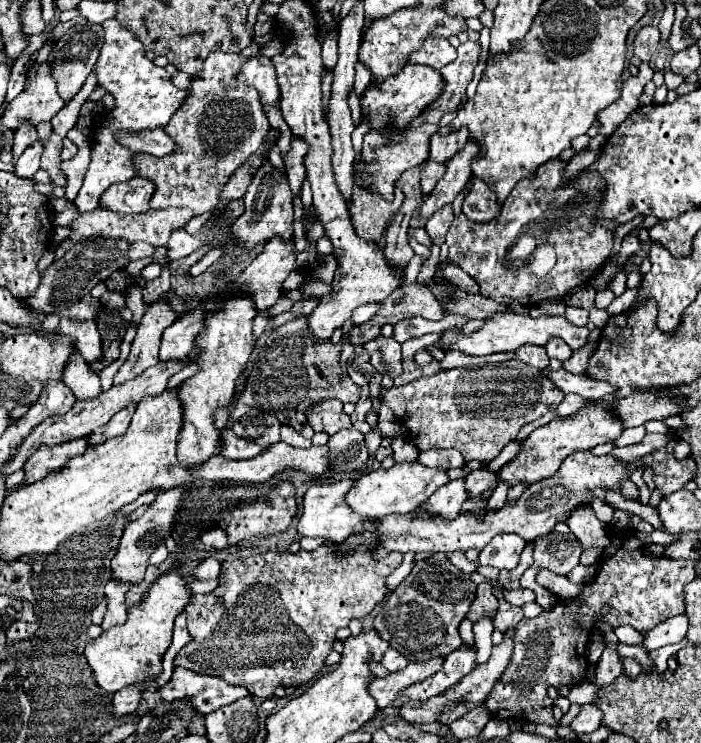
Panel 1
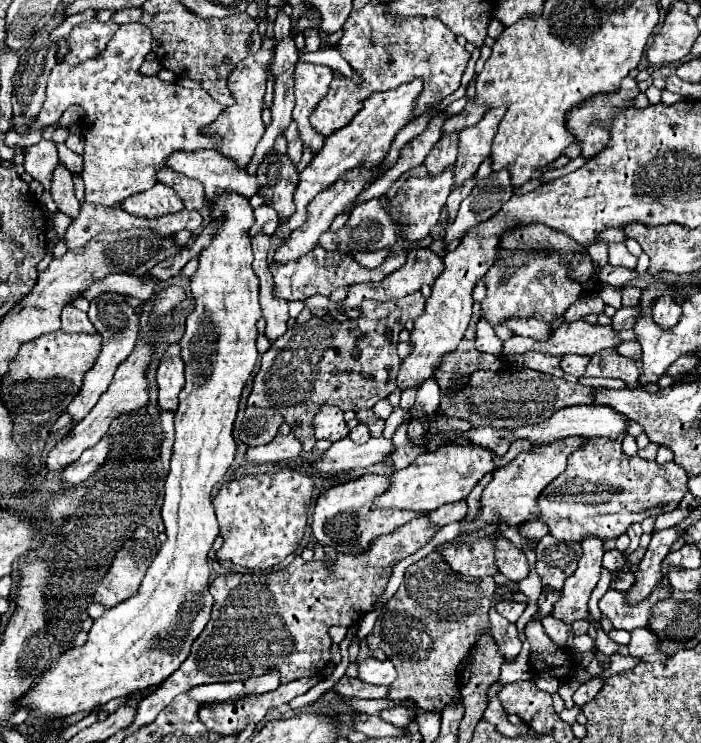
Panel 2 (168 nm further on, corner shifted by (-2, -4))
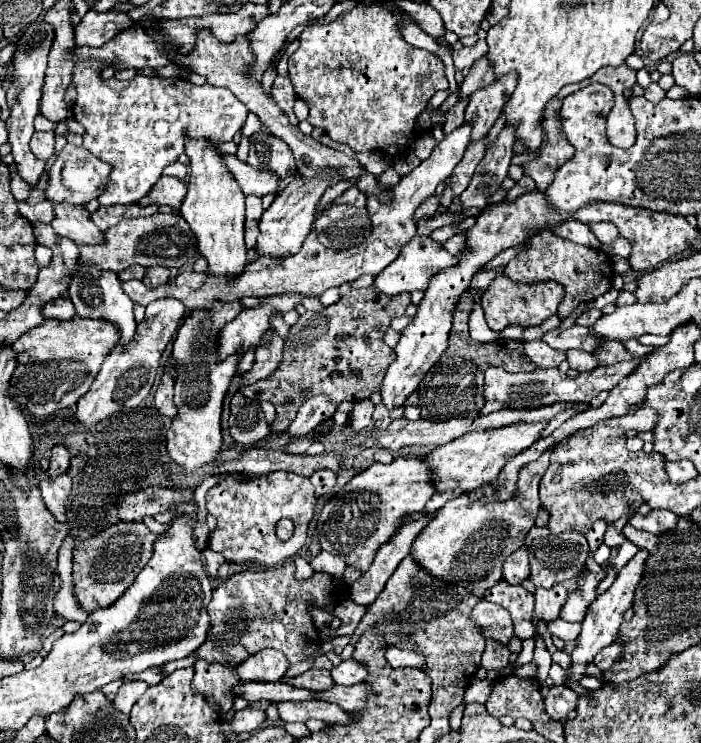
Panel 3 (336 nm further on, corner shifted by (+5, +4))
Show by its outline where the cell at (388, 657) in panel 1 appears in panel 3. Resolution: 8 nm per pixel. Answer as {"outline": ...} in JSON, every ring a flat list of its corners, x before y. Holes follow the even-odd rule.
{"outline":[[354,658,344,660,342,664,338,664,338,666,332,668,332,680,336,684,344,684,344,686,352,686,352,684,364,682,366,676,368,676,366,666,358,664]]}

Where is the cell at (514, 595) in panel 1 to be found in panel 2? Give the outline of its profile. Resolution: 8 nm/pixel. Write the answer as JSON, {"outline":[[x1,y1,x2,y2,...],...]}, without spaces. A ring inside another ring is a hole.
{"outline":[[497,602,497,604,495,604,495,610,497,610,505,620,509,620,509,622,515,624,517,618,523,614,525,606,527,606,527,604,523,604,523,602]]}

